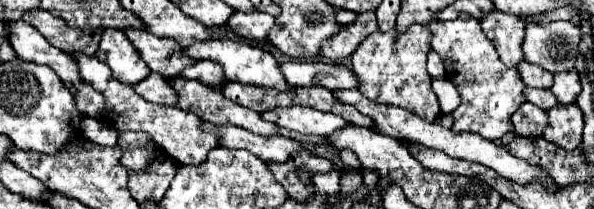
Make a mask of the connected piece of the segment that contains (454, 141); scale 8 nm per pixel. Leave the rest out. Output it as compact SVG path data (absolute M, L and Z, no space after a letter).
M352 88L352 90L338 90L334 92L338 100L346 102L346 104L352 104L356 106L358 112L362 112L364 116L372 118L374 120L374 126L380 134L388 134L392 138L398 138L398 140L406 140L406 142L416 142L416 144L424 144L426 148L434 148L434 150L440 150L452 158L460 158L460 160L470 160L470 162L478 162L482 166L488 166L492 168L494 172L498 172L502 178L506 180L512 180L516 184L528 184L528 182L540 182L544 184L546 188L552 188L556 190L558 186L548 178L548 174L538 168L538 166L530 166L528 162L524 160L516 160L516 156L512 156L502 144L498 142L490 142L490 140L484 140L482 136L476 136L472 132L460 132L460 134L454 134L452 130L446 130L438 124L432 124L408 110L402 110L402 108L396 108L396 106L388 106L388 104L380 104L380 102L372 102L368 100L366 96L360 94L358 88Z

